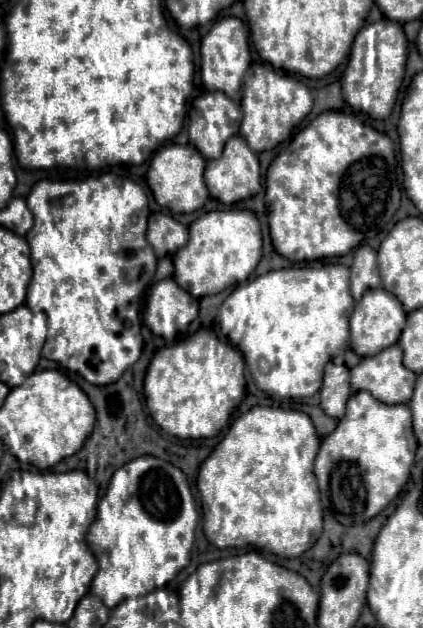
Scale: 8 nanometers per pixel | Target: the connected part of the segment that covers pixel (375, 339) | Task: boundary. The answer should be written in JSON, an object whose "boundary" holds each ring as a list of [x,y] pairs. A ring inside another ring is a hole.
{"boundary":[[[384,288],[368,290],[362,296],[362,300],[354,306],[354,312],[350,316],[350,348],[358,356],[374,356],[376,352],[382,352],[384,348],[398,342],[404,324],[406,324],[406,312],[400,300],[396,300],[396,296],[392,296]]]}

